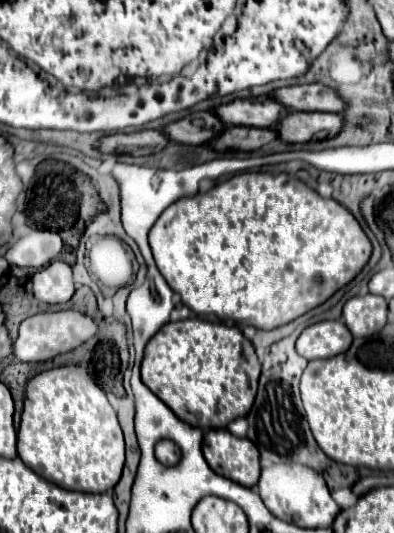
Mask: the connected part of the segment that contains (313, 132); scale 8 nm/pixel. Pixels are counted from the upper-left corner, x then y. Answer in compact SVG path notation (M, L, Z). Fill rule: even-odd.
M288 112L274 126L278 138L284 142L314 142L338 134L342 114L332 112Z

